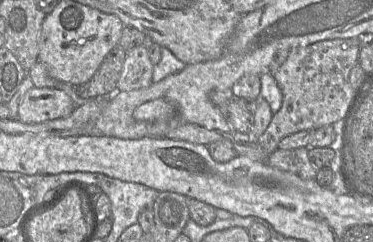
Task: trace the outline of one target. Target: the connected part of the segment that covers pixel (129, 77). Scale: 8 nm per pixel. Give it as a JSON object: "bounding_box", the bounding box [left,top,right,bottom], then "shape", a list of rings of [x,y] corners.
{"bounding_box":[117,45,154,91],"shape":[[[144,45],[126,52],[126,58],[117,82],[117,91],[132,91],[146,88],[152,83],[154,65]]]}

